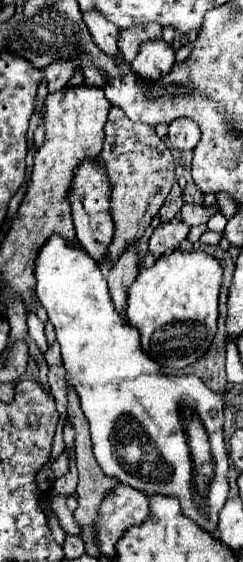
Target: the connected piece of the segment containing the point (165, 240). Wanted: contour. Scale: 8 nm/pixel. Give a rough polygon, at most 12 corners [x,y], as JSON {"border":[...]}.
{"border":[[173,218],[159,224],[149,238],[157,260],[187,238],[189,226]]}

